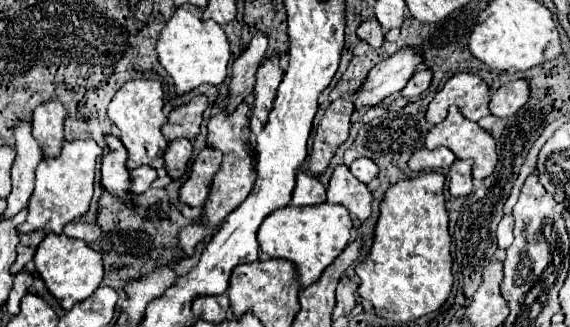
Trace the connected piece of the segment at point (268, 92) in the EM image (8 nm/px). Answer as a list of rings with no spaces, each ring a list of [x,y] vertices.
[[[278,56],[274,58],[266,58],[258,72],[256,72],[256,86],[254,86],[254,94],[256,94],[256,100],[254,100],[254,108],[252,108],[252,114],[264,124],[268,120],[268,114],[272,110],[272,102],[276,98],[276,88],[282,80],[282,68],[278,64]]]

